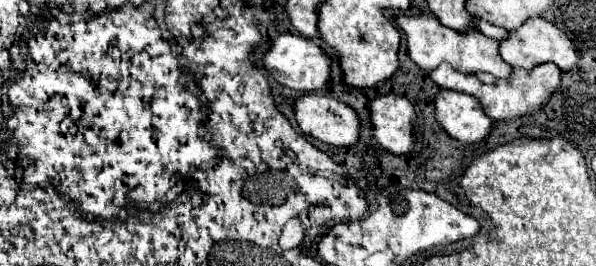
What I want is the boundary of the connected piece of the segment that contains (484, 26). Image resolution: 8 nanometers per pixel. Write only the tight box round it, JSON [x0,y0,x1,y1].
[476,18,508,41]

